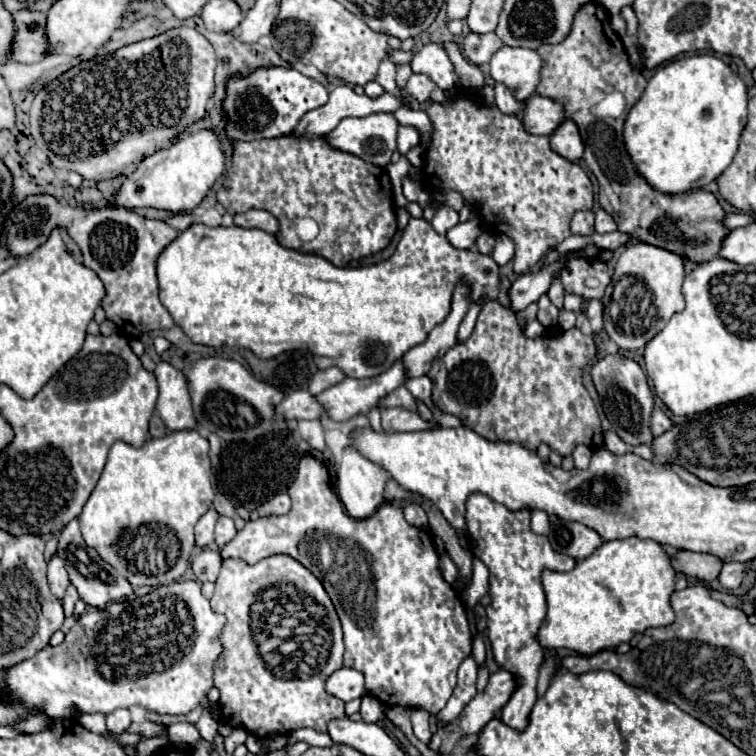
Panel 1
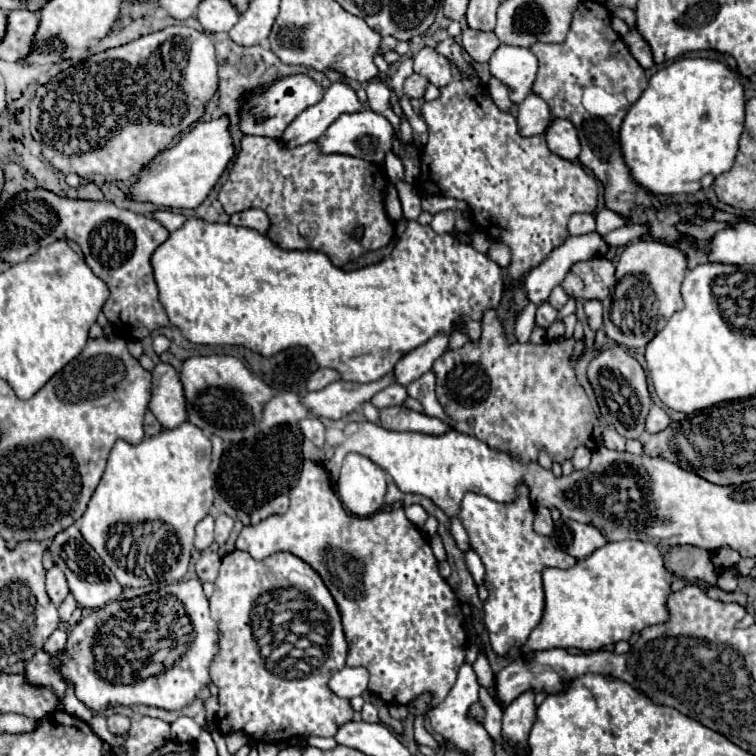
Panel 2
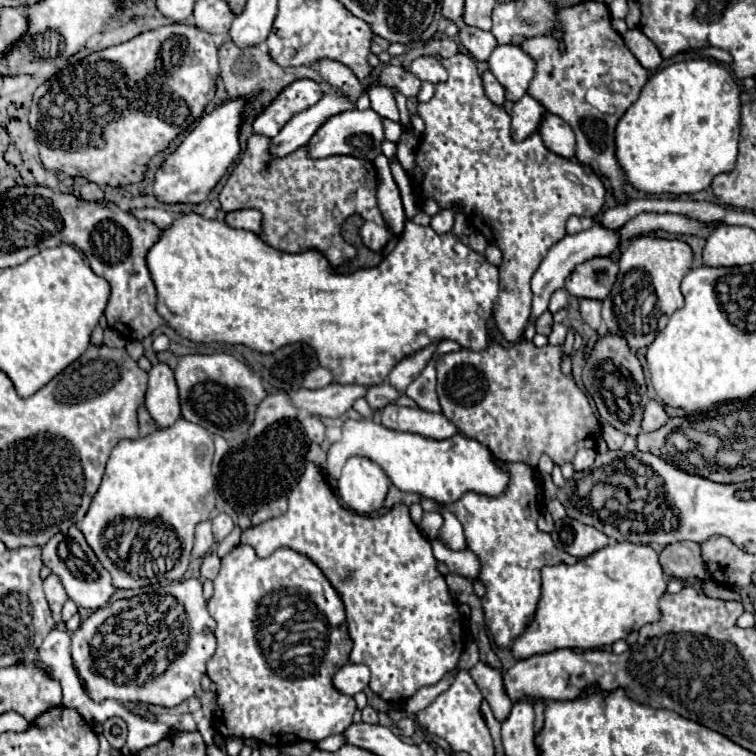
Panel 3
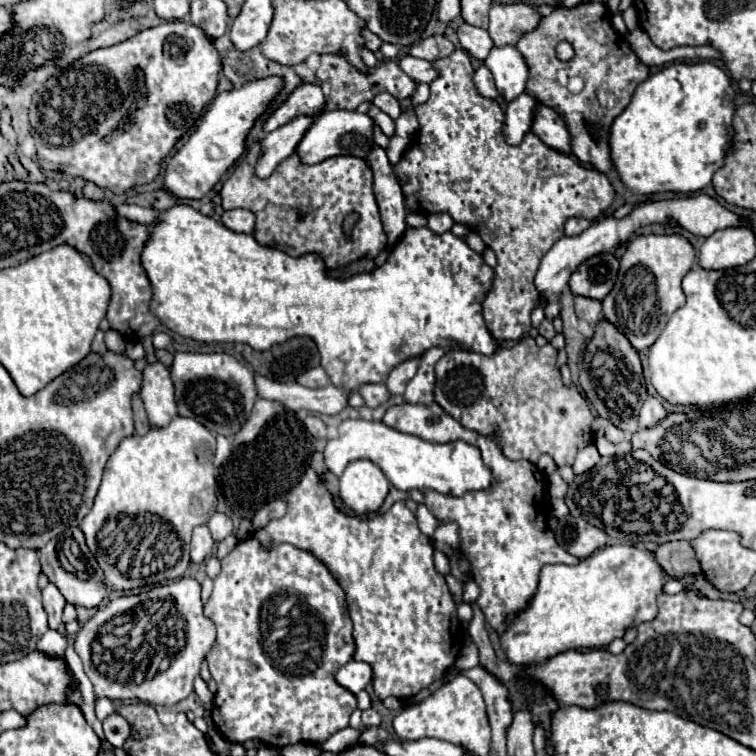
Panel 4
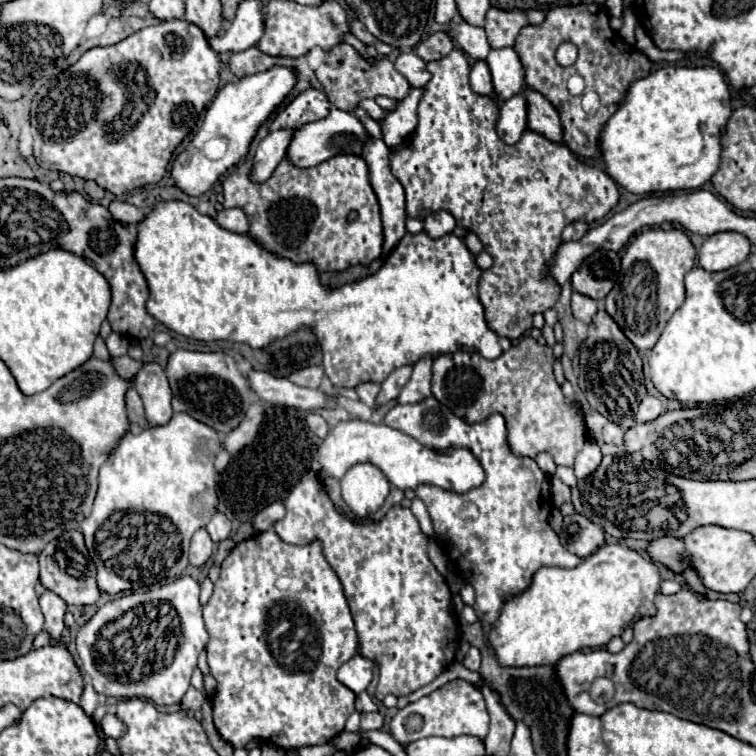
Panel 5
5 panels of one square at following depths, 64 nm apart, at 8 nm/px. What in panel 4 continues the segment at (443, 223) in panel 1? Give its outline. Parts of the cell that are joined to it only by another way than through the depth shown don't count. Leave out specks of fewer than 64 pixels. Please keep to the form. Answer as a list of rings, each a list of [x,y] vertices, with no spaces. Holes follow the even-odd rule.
[[[446,212],[430,214],[430,216],[428,216],[428,228],[430,228],[432,232],[436,232],[436,234],[444,234],[444,232],[448,232],[452,226],[454,226],[454,220],[452,220],[452,216],[448,216]]]

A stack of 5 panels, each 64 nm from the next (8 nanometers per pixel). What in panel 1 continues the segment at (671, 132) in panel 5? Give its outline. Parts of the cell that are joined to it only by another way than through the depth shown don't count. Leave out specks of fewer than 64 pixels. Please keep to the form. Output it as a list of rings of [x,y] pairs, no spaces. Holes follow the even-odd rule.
[[[712,54],[684,56],[658,68],[624,122],[624,146],[652,188],[680,194],[708,186],[730,164],[744,130],[746,84]]]

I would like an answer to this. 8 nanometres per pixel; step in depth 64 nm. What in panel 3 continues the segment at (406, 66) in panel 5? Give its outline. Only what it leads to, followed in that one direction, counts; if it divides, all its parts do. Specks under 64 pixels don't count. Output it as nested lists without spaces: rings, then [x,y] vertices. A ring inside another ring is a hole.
[[[422,56],[422,58],[412,60],[412,64],[408,66],[408,72],[412,72],[420,80],[426,80],[426,82],[432,82],[432,84],[444,82],[448,78],[448,72],[440,64],[440,60],[432,58],[432,56]]]

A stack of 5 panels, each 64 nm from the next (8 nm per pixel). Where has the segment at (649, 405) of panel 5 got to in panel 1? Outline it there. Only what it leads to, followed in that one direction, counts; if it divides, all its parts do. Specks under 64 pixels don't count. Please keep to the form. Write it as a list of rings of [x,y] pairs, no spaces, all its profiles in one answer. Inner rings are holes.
[[[654,408],[652,420],[650,420],[650,428],[652,428],[652,434],[654,434],[654,436],[660,436],[660,434],[664,434],[666,430],[672,428],[672,422],[670,422],[670,418],[668,418],[660,408]]]

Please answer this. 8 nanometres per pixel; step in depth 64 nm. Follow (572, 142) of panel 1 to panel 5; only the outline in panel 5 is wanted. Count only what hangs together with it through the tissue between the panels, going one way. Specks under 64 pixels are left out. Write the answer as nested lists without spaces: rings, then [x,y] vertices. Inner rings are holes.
[[[524,88],[524,98],[526,98],[526,106],[528,106],[528,128],[544,134],[546,138],[554,140],[554,142],[562,142],[562,124],[560,124],[560,116],[558,112],[552,108],[552,104],[548,104],[548,100],[544,100],[544,96],[540,96],[540,92],[532,92],[532,88]]]

